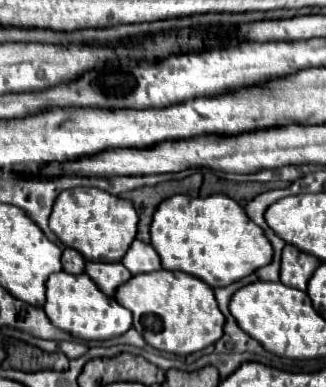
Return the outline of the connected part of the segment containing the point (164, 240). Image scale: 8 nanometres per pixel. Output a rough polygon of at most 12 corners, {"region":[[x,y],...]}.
{"region":[[228,195],[164,199],[150,235],[164,269],[226,287],[272,261]]}

